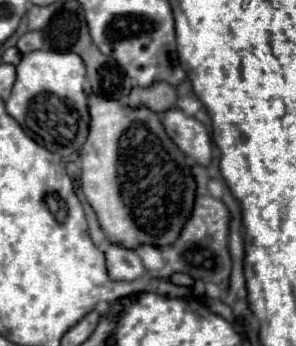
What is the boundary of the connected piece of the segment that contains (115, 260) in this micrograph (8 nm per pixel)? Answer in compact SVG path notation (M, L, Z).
M117 243L107 245L105 257L107 257L109 277L115 279L115 281L133 281L145 271L137 253L133 249L121 247Z

